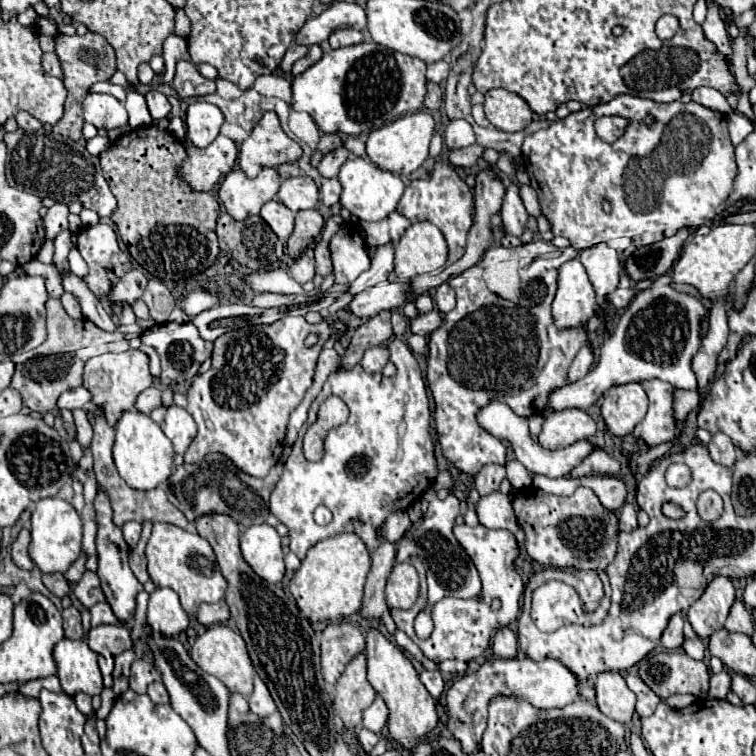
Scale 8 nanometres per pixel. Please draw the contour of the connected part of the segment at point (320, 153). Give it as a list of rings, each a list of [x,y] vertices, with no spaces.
[[[325,133],[325,135],[321,135],[321,141],[319,141],[319,145],[317,145],[317,149],[315,149],[313,157],[311,157],[311,163],[317,165],[329,151],[333,151],[333,149],[337,149],[337,147],[341,147],[341,145],[343,145],[343,139],[341,139],[339,135],[335,135],[335,133]]]

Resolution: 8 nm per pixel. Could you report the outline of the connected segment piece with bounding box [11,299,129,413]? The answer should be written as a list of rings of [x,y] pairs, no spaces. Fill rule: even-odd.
[[[47,299],[45,303],[47,309],[47,339],[25,353],[13,355],[11,361],[15,363],[15,373],[11,379],[11,387],[17,389],[23,397],[23,405],[29,407],[31,411],[45,413],[45,411],[55,411],[57,409],[57,399],[63,391],[79,387],[81,377],[83,377],[83,367],[85,363],[101,353],[121,353],[129,349],[129,343],[123,333],[107,333],[101,331],[99,327],[93,327],[87,319],[75,321],[71,319],[59,299]]]

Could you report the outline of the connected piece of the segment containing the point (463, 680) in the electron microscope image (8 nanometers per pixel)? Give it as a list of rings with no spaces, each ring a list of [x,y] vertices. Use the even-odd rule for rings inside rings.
[[[489,659],[479,671],[467,673],[459,677],[447,691],[447,729],[461,743],[463,753],[471,755],[479,749],[483,731],[487,727],[489,703],[493,697],[513,697],[521,701],[529,701],[535,709],[559,709],[579,699],[577,695],[577,679],[575,675],[555,659],[531,661],[531,659]]]

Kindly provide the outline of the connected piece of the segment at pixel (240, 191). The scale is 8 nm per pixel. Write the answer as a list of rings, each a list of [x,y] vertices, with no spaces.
[[[265,167],[255,179],[249,179],[241,169],[235,169],[219,183],[219,199],[235,221],[259,215],[259,209],[279,191],[281,179],[277,169]]]

